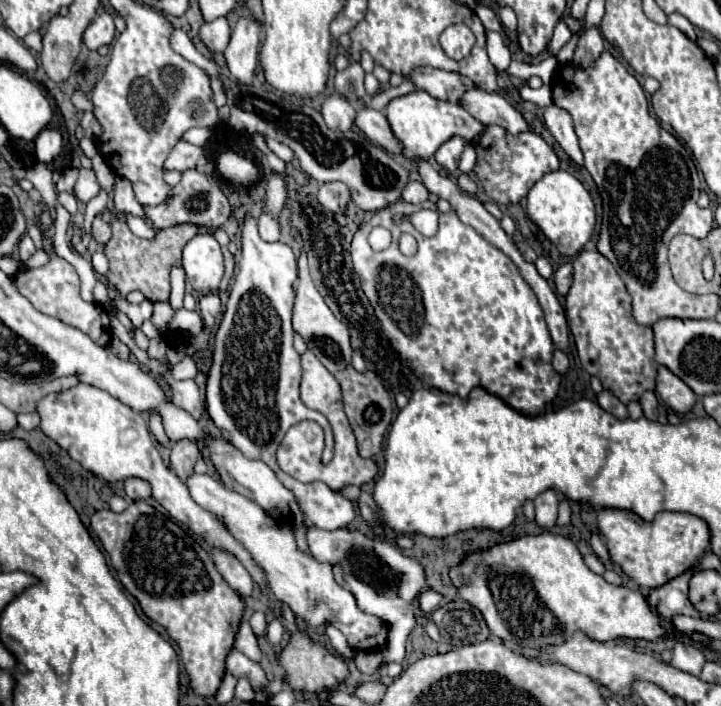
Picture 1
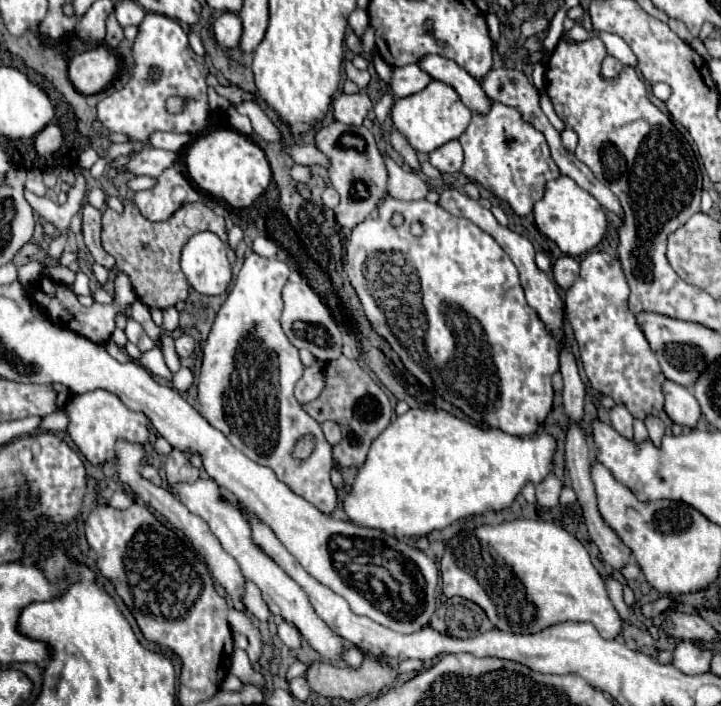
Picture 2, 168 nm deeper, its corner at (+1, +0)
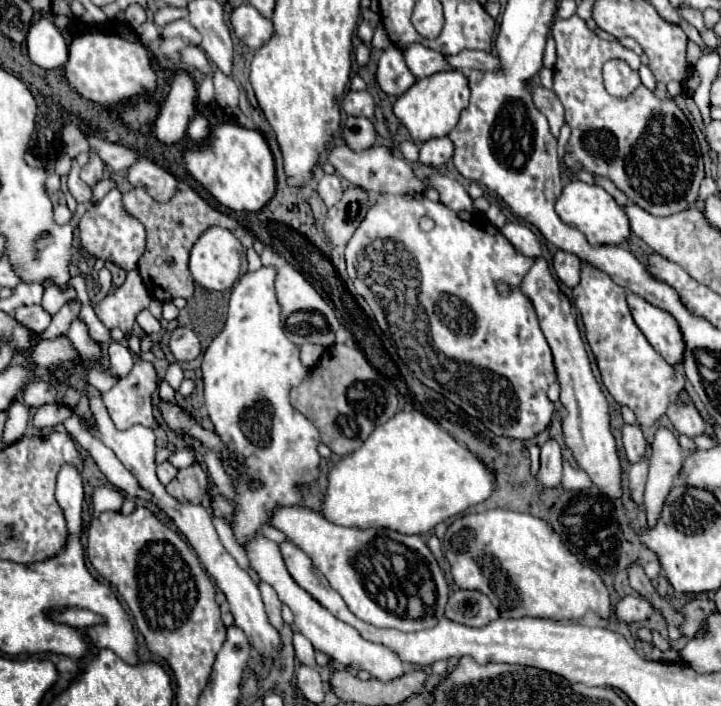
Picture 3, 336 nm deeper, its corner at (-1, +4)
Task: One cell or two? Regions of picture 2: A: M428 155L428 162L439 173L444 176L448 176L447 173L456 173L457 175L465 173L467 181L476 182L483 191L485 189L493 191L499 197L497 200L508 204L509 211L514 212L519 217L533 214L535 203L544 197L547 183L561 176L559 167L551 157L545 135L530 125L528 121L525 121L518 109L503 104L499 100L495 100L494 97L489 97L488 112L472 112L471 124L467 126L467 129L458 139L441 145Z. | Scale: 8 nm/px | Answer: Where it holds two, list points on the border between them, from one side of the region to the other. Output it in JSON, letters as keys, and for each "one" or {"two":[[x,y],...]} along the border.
{"A":{"two":[[458,139],[463,151],[460,172]]}}

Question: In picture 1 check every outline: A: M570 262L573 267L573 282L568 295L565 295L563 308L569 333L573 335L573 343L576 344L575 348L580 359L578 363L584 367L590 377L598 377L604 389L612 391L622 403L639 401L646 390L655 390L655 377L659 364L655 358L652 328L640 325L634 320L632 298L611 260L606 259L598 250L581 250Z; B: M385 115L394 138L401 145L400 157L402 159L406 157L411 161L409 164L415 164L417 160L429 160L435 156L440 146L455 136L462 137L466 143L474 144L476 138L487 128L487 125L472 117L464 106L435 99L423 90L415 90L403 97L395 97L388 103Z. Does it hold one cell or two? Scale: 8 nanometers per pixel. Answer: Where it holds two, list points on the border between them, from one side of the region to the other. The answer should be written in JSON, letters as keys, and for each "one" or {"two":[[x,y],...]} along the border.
{"A":"one","B":"one"}

